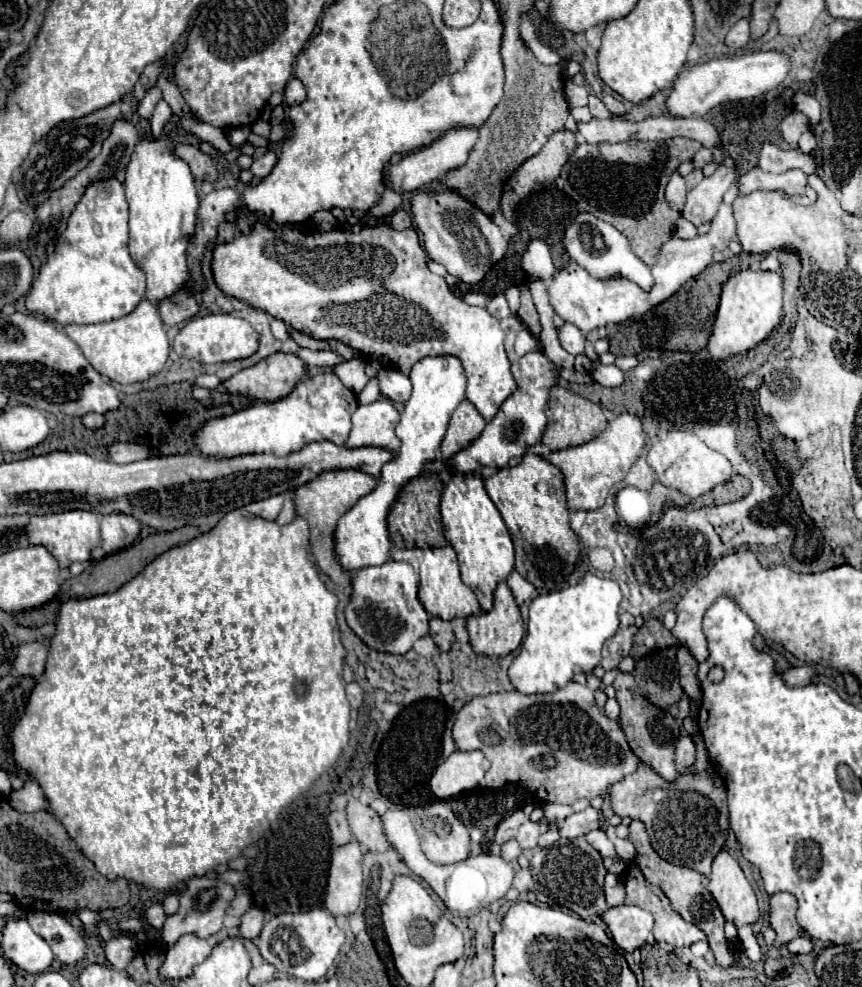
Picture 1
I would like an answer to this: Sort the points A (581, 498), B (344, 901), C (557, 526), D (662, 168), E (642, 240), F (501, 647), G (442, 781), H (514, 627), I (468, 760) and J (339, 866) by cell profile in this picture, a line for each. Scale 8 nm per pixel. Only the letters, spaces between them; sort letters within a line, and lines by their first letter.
A
B J
C
D E
F H
G I

